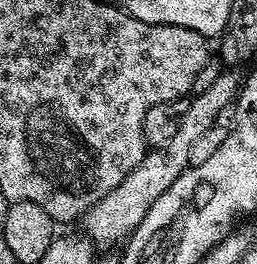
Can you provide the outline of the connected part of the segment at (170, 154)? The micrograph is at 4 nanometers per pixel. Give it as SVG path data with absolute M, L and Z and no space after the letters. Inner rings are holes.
M222 71L216 78L216 82L208 86L208 90L197 93L193 97L195 100L191 99L187 103L180 130L176 130L176 138L172 138L172 142L168 142L162 148L150 148L143 160L130 171L124 178L124 182L120 182L116 190L104 194L104 198L100 198L80 217L81 231L89 236L95 245L118 246L128 240L130 235L138 229L140 222L144 222L156 198L160 198L160 194L164 194L164 190L168 190L168 186L172 186L176 178L180 178L185 168L191 167L188 154L192 150L192 145L196 143L196 138L200 138L200 134L204 134L208 126L212 126L212 122L216 120L220 110L224 110L224 106L237 101L240 76L238 80L234 72L237 71Z

